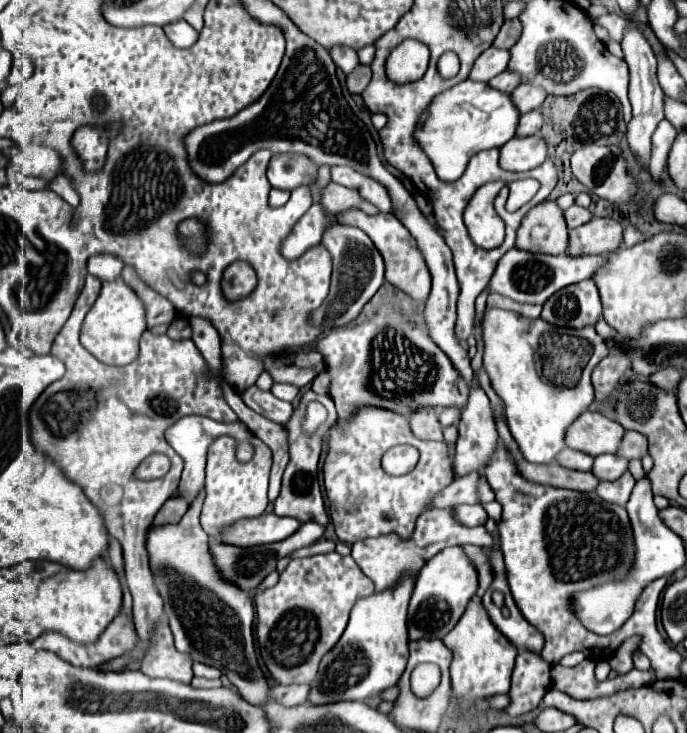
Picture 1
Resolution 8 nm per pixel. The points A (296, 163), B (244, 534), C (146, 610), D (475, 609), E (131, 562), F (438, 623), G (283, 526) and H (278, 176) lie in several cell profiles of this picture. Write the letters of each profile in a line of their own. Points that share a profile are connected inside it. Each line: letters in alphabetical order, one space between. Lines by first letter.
A H
B G
C E
D
F

